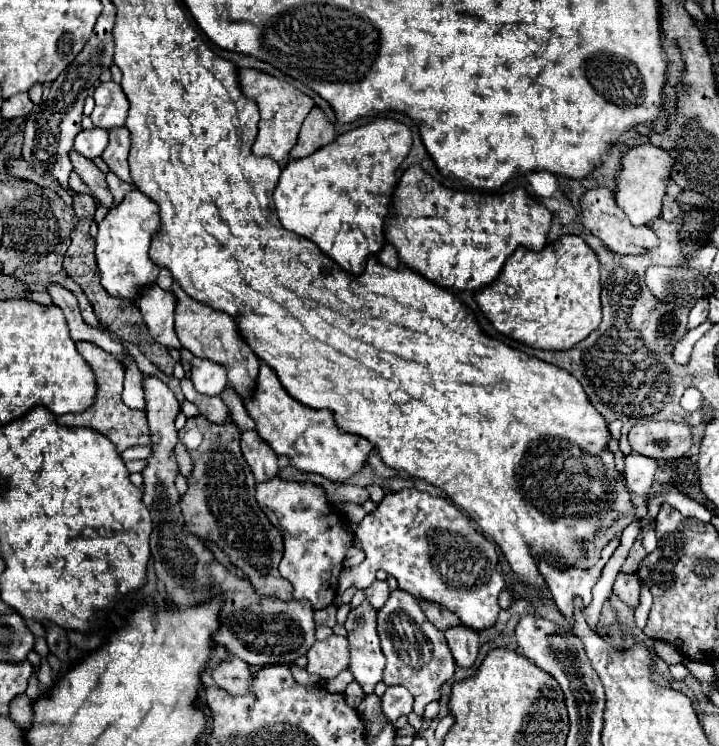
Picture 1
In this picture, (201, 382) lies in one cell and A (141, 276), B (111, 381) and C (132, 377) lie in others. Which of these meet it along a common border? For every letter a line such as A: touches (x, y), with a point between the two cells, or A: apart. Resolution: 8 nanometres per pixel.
A: apart
B: apart
C: apart

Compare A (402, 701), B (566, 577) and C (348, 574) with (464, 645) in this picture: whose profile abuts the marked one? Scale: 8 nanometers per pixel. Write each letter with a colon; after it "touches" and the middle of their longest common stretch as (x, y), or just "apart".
A: apart
B: apart
C: touches (470, 628)

